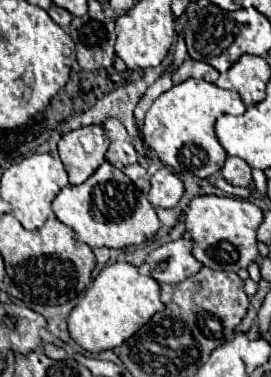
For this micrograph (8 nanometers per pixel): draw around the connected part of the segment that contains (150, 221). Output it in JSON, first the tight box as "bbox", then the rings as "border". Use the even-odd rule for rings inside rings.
{"bbox":[53,162,161,248],"border":[[[103,162],[83,184],[67,184],[67,188],[63,188],[59,196],[55,196],[53,212],[65,226],[73,230],[73,236],[79,242],[85,242],[91,248],[137,246],[153,238],[161,228],[161,222],[147,196],[119,168],[111,166],[109,162]]]}

